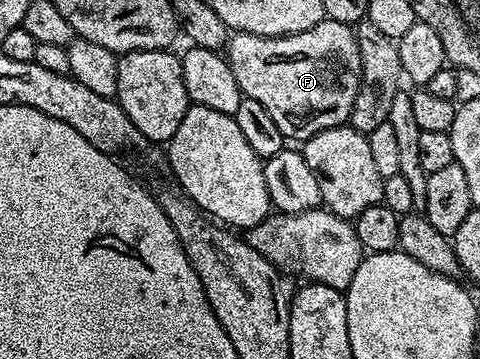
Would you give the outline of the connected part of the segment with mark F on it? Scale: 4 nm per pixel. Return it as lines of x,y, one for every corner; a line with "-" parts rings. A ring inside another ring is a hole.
325,18
318,22
318,26
289,36
252,36
248,32
232,32
226,45
226,59
230,70
234,70
234,78
238,78
241,93
247,99
259,102
289,141
303,142
322,130
348,124
348,115
358,94
361,69
356,33
349,25

